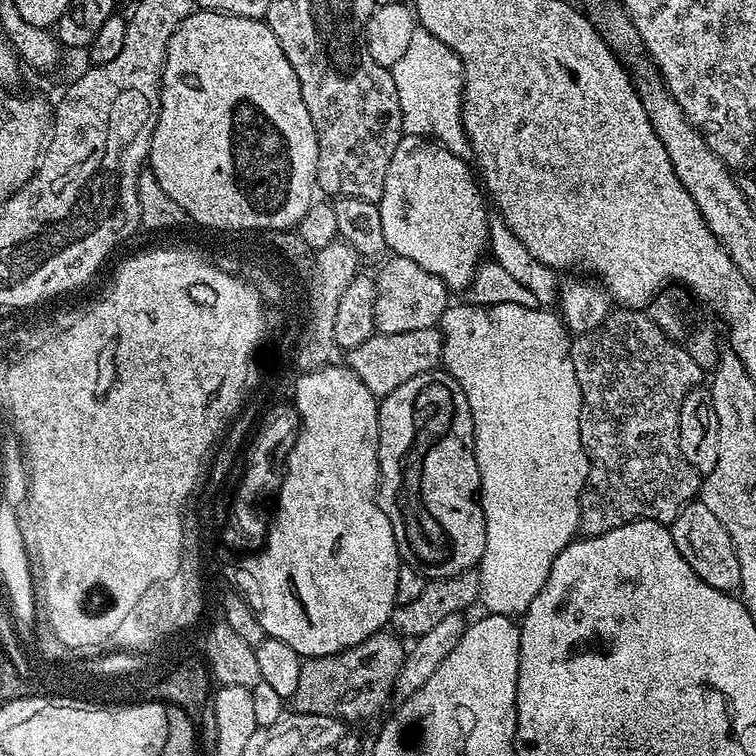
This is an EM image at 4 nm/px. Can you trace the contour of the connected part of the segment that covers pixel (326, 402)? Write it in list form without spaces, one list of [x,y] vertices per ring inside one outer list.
[[[333,362],[327,368],[319,368],[313,372],[297,375],[296,397],[294,403],[300,423],[296,441],[291,441],[288,449],[288,462],[284,465],[284,480],[280,484],[280,495],[274,505],[272,522],[268,526],[268,536],[264,539],[264,547],[243,557],[244,560],[232,572],[232,580],[236,583],[235,591],[243,596],[251,606],[258,622],[262,626],[265,637],[269,640],[286,642],[301,658],[313,656],[329,656],[338,654],[350,646],[358,646],[366,638],[376,635],[392,619],[392,609],[396,607],[396,591],[398,590],[398,570],[402,567],[400,551],[394,542],[394,530],[390,526],[390,518],[382,510],[378,499],[380,487],[380,459],[378,458],[378,438],[380,437],[380,405],[378,398],[354,374],[352,369]]]

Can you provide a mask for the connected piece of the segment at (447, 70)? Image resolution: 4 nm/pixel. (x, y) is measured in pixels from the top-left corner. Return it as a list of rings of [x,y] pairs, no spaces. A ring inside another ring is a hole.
[[[417,27],[410,47],[390,71],[398,90],[398,106],[402,106],[404,135],[427,136],[456,156],[471,157],[472,147],[462,126],[464,67],[460,56],[446,42],[438,42],[434,34]]]

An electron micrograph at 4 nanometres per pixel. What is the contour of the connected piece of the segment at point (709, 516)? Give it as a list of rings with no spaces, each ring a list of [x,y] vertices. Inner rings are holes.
[[[699,502],[688,504],[682,509],[670,525],[674,538],[674,546],[678,546],[678,554],[690,562],[690,570],[706,582],[706,586],[714,586],[714,590],[735,593],[740,587],[742,569],[738,567],[738,554],[734,554],[734,542],[730,534],[726,534],[726,526],[718,522],[718,517]]]

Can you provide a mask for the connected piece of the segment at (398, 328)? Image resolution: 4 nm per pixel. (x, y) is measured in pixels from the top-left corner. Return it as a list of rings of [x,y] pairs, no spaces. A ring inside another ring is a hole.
[[[393,255],[391,259],[385,259],[379,265],[379,267],[381,266],[380,273],[375,273],[374,276],[376,282],[376,297],[374,298],[376,332],[380,334],[406,334],[406,330],[426,330],[437,327],[442,314],[450,306],[449,288],[442,282],[442,278],[430,274],[430,270],[422,270],[422,266],[418,266],[418,262],[410,262],[410,258],[402,258],[398,255]]]

